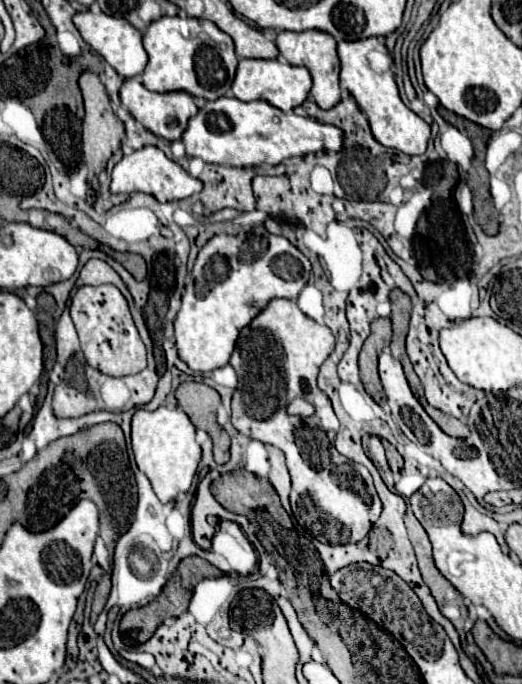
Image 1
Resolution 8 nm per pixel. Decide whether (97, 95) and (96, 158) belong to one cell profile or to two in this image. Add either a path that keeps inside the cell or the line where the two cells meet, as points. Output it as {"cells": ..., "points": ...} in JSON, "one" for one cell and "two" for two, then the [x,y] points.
{"cells":"one","points":[[94,127]]}

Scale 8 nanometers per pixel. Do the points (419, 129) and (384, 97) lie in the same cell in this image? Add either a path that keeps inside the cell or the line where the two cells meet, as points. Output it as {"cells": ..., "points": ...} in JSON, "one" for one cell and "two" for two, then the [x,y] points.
{"cells":"one","points":[[398,118]]}

